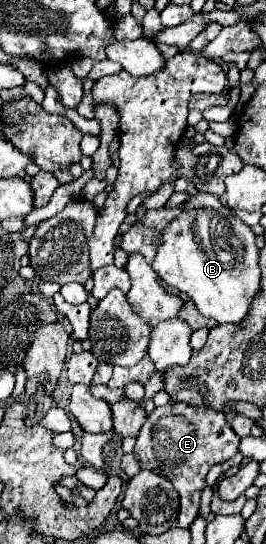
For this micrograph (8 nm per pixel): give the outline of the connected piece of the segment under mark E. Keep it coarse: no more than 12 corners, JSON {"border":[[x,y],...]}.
{"border":[[170,401],[134,455],[180,493],[178,527],[198,517],[206,473],[240,437],[210,407]]}

